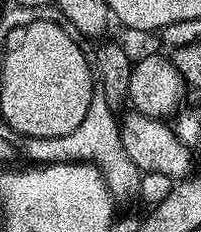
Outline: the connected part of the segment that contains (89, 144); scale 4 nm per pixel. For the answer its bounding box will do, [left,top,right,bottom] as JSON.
[57,93,143,204]

